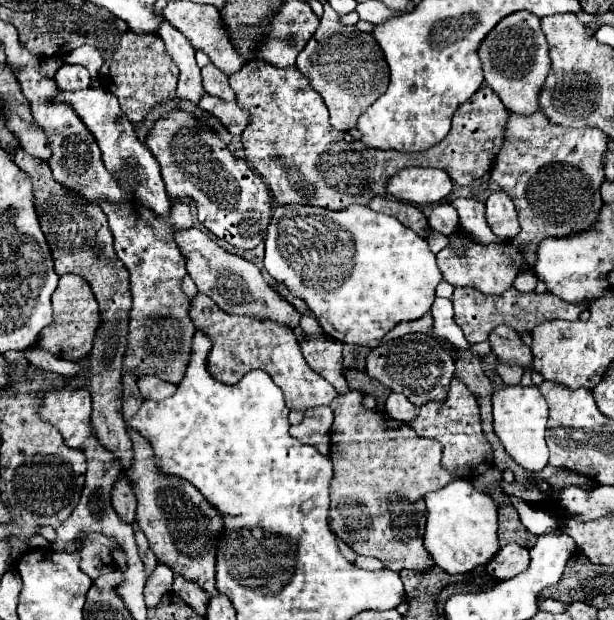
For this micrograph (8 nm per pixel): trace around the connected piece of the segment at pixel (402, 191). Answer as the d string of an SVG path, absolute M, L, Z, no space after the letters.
M406 167L400 169L390 183L386 183L386 193L407 203L438 203L452 191L452 179L430 167Z

